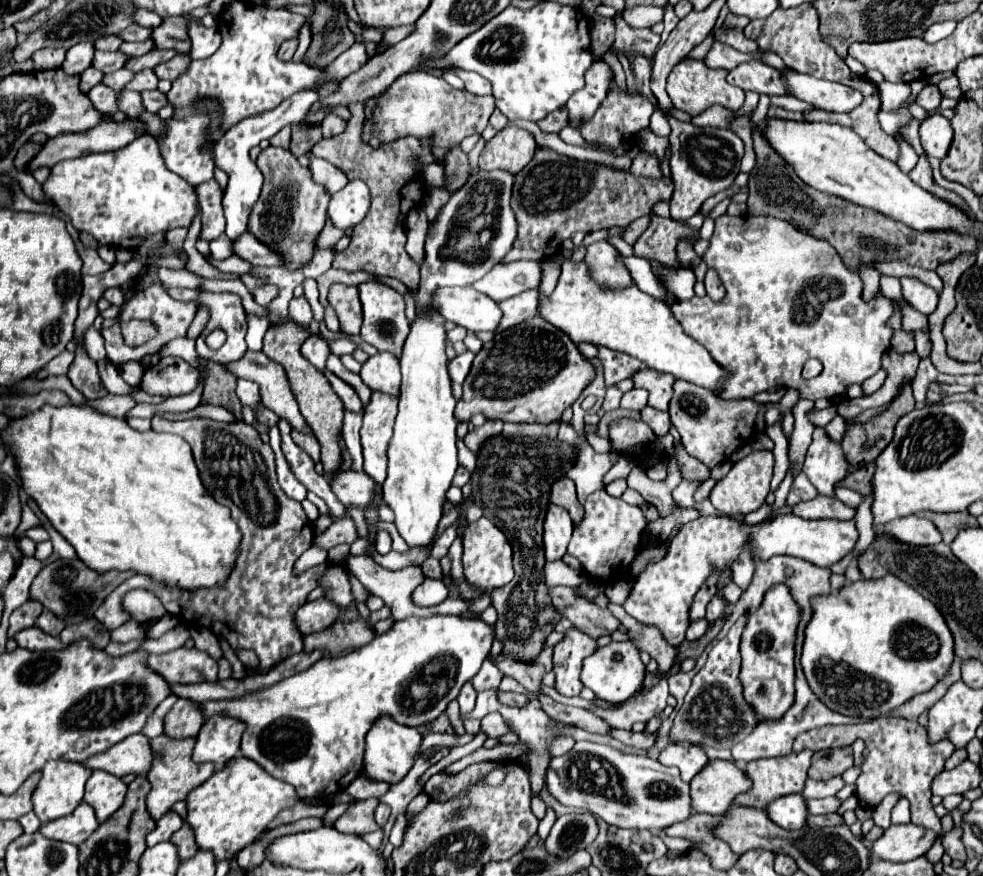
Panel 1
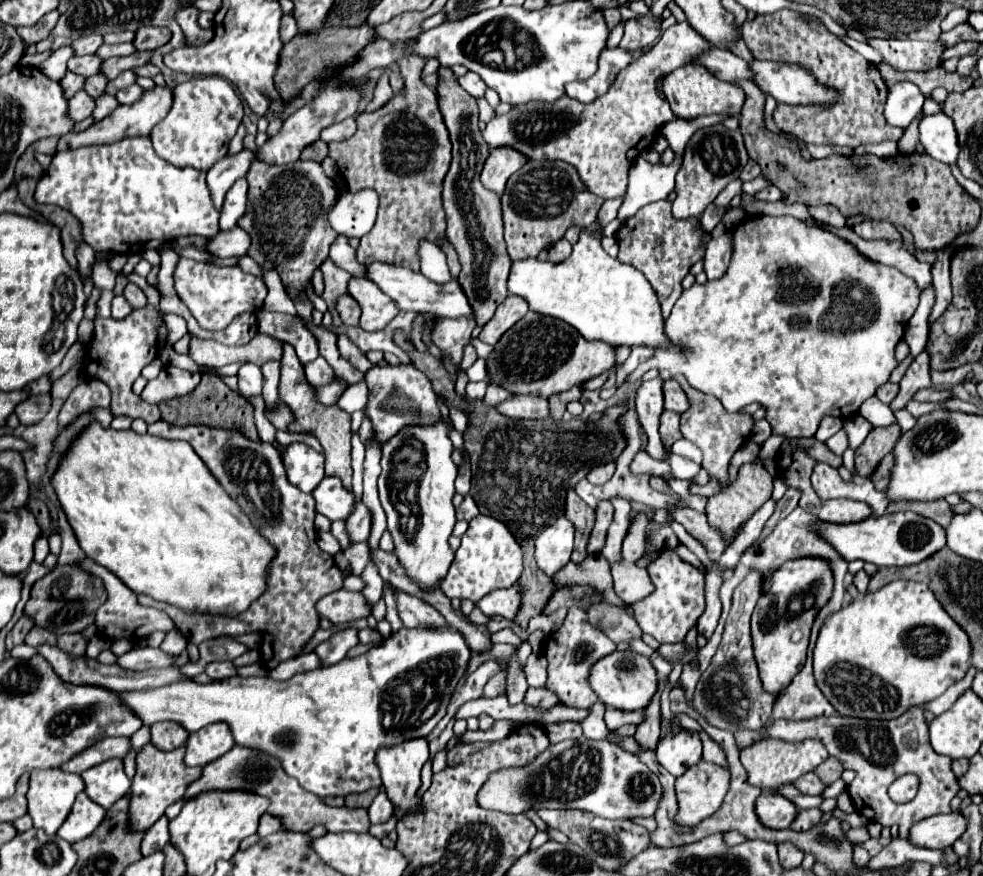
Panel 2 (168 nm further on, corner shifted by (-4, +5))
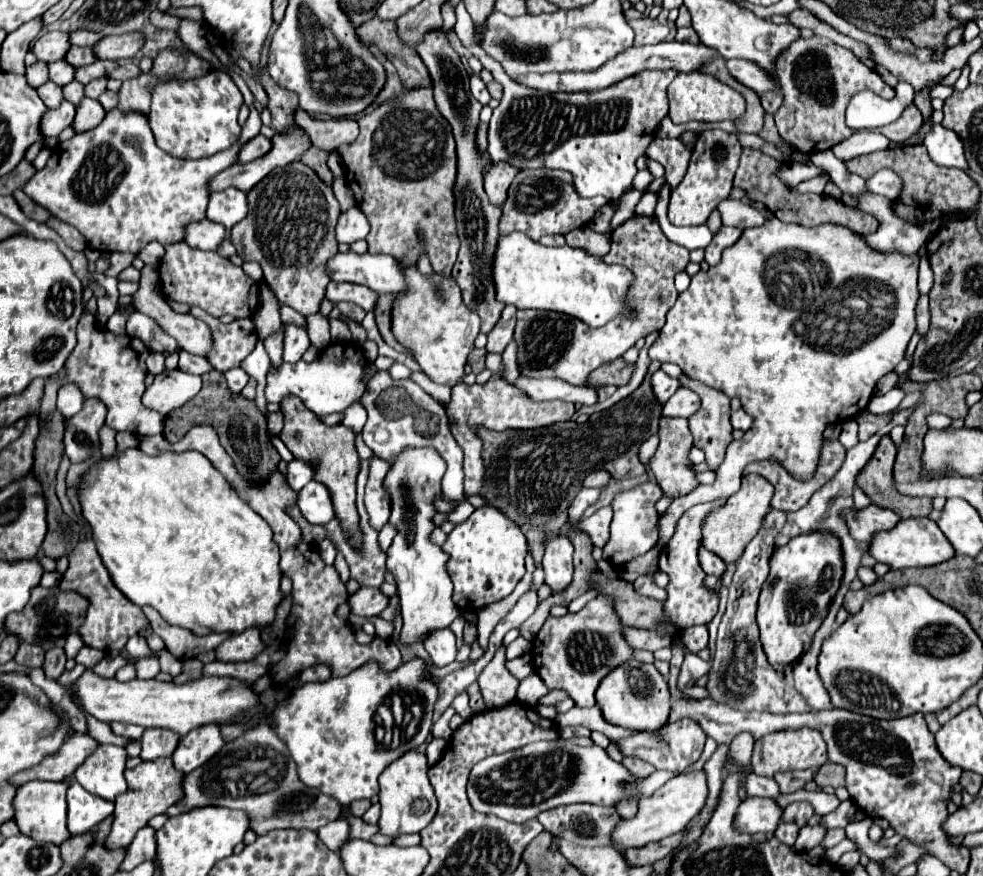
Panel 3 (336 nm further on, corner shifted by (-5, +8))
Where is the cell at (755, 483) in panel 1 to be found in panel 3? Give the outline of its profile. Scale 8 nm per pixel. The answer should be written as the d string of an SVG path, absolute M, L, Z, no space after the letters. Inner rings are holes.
M759 474L743 476L741 490L737 494L729 496L723 506L715 508L713 512L709 512L709 516L705 516L703 528L701 528L703 546L711 552L717 552L717 556L721 556L725 562L737 562L739 556L743 554L745 546L757 534L765 514L769 512L771 496L773 496L773 486L763 476L759 476Z

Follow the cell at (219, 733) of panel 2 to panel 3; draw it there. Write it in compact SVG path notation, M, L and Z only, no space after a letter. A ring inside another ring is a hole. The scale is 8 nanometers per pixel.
M205 724L205 728L195 728L179 740L177 750L173 752L173 764L177 770L189 774L211 760L223 746L225 740L217 724Z

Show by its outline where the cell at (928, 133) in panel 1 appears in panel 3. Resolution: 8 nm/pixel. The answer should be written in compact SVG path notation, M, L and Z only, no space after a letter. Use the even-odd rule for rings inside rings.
M933 124L931 130L925 134L923 144L929 150L929 156L935 164L957 166L961 170L967 170L967 162L963 156L963 142L953 130L941 124Z

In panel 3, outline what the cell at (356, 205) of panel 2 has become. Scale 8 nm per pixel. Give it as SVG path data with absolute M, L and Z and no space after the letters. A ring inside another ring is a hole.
M353 206L341 212L337 222L337 242L353 244L357 240L363 240L367 234L369 234L369 220L363 216L361 208Z

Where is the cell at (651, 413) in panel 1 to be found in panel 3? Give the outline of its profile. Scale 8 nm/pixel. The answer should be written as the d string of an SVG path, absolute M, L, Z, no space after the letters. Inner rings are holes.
M661 418L659 448L651 458L651 470L661 490L673 498L691 492L697 486L695 472L689 468L687 452L693 446L685 418Z

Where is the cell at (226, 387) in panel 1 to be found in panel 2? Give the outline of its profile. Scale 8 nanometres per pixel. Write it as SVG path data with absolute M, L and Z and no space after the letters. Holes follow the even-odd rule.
M202 375L200 385L196 387L194 393L174 399L174 401L166 401L160 403L160 411L162 411L162 419L176 425L176 427L184 427L184 425L206 425L206 427L218 427L218 429L230 429L230 431L238 431L244 437L248 437L250 441L260 441L256 425L254 425L254 409L252 405L242 399L238 393L230 391L228 385L212 375Z

